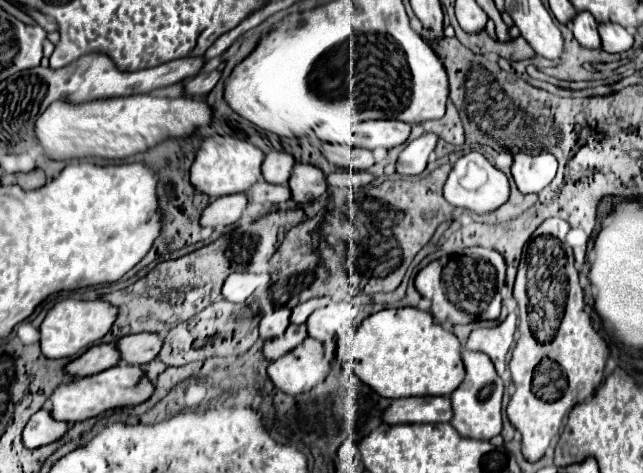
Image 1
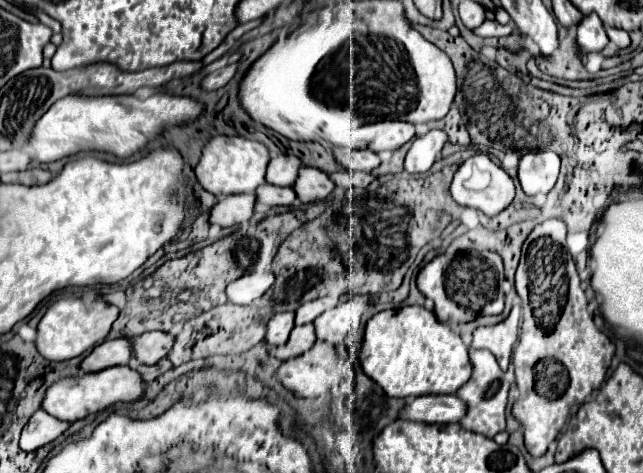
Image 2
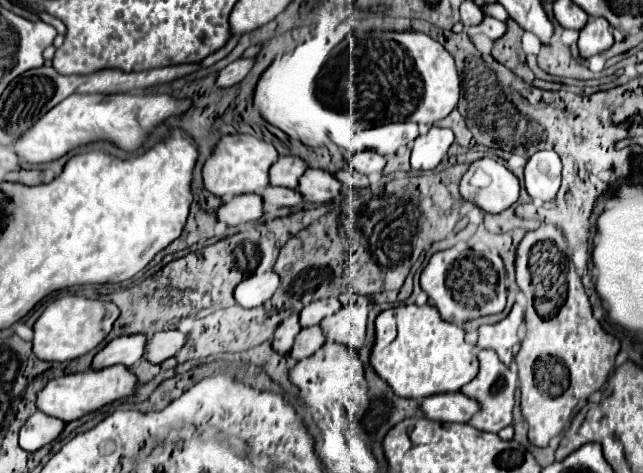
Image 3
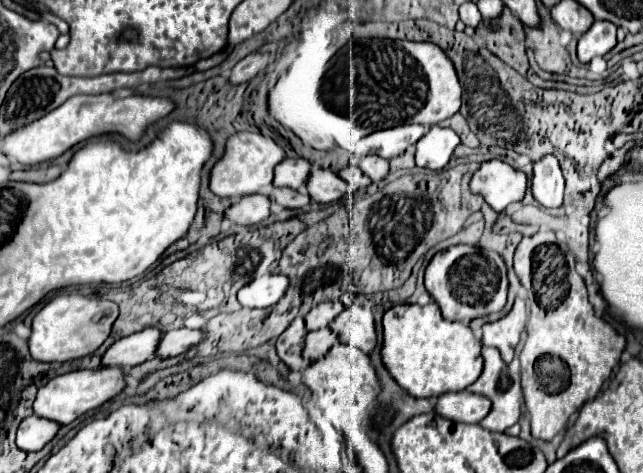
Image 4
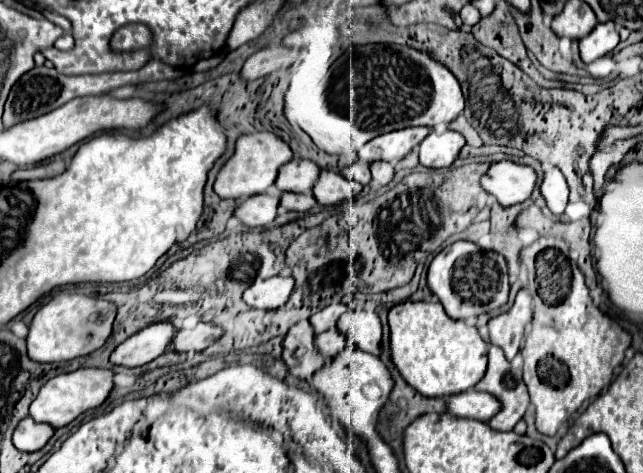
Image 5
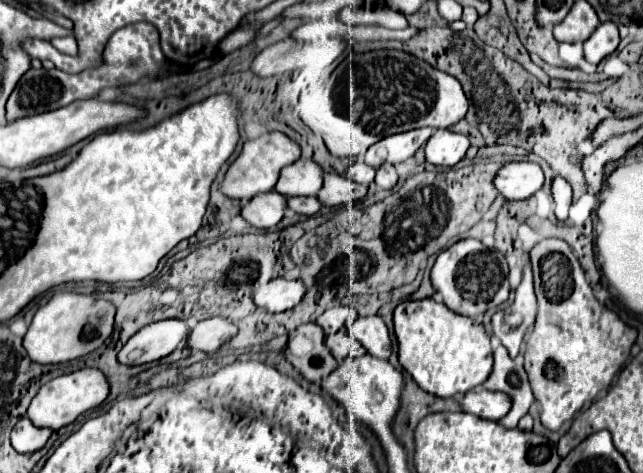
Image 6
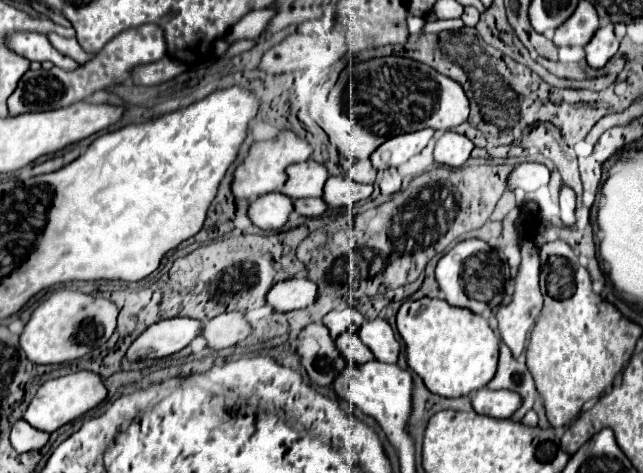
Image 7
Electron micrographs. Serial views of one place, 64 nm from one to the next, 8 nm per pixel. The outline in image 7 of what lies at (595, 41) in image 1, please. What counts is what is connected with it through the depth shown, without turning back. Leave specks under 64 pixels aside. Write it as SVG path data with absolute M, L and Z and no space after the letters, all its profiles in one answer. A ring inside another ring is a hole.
M614 24L602 26L596 30L592 40L586 44L586 62L590 68L602 68L616 52L618 52L618 38L614 34Z

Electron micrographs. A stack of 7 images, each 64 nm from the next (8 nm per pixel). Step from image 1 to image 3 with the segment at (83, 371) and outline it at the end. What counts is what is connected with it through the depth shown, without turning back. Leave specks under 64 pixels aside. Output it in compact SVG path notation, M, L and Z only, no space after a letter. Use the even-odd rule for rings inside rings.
M132 334L132 336L114 338L112 342L108 342L108 344L92 358L92 366L90 366L90 368L100 370L100 368L114 366L114 364L124 364L124 366L130 368L134 362L142 360L146 340L148 340L146 334Z

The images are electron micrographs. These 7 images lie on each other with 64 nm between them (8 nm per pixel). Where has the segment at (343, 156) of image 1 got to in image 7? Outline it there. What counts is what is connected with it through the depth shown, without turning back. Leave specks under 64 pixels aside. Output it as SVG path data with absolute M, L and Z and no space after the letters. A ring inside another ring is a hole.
M386 168L384 172L382 172L382 178L380 178L380 190L382 190L382 194L386 194L386 196L390 196L390 194L394 194L394 192L398 192L400 190L400 184L402 184L402 178L400 178L400 174L394 170L394 168Z

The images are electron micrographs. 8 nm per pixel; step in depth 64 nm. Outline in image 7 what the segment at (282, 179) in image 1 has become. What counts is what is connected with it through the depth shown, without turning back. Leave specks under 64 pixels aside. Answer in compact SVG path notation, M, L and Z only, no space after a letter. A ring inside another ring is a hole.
M304 160L288 166L286 176L288 180L280 188L280 192L288 198L320 198L324 182L328 180L328 170L314 160Z

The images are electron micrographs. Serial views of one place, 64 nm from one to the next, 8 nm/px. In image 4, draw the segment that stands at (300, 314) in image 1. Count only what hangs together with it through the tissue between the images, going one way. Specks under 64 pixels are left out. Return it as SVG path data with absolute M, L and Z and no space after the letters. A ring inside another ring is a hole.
M318 304L316 308L312 308L312 310L304 316L306 330L316 330L316 328L328 326L330 320L332 320L338 312L340 312L340 308L336 310L332 304Z

